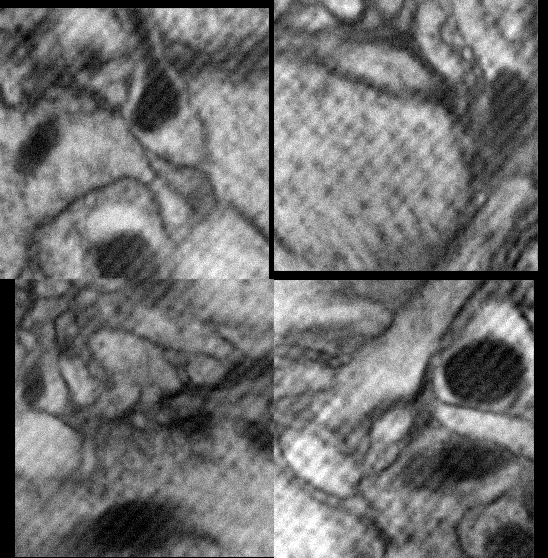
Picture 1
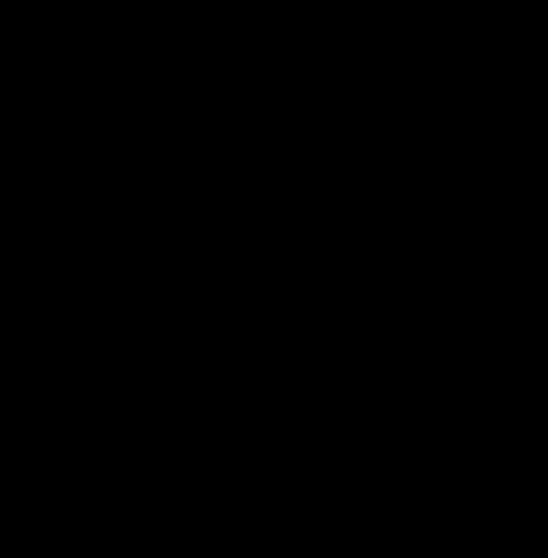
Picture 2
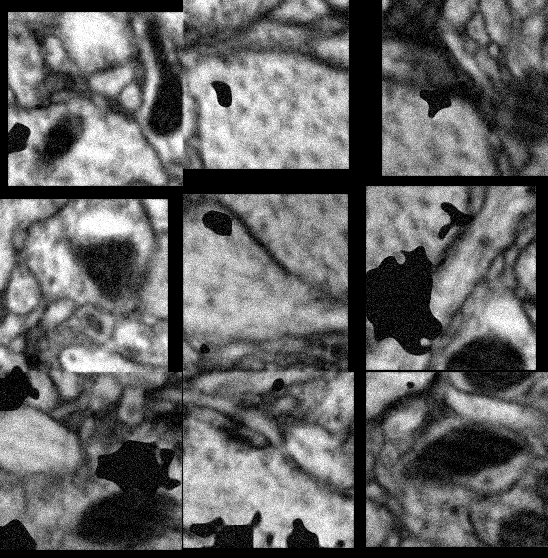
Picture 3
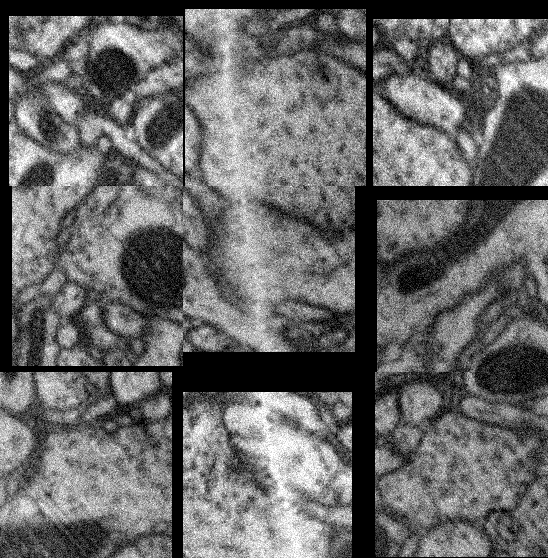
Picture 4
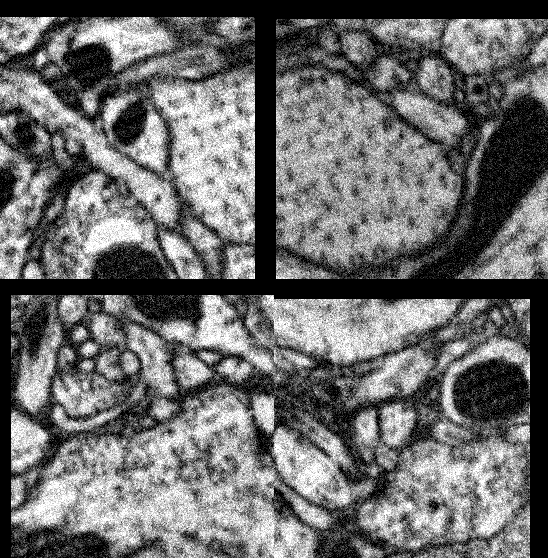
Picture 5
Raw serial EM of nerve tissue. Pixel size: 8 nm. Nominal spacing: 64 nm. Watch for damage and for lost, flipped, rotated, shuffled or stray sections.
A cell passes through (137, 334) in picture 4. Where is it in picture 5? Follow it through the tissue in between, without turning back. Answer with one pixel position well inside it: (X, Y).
(105, 331)

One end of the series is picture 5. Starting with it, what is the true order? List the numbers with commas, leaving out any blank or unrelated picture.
5, 4, 1, 3

